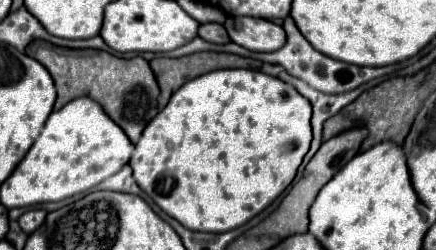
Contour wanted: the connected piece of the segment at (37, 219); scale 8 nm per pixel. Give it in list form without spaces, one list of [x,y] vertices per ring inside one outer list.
[[[28,210],[28,212],[24,212],[24,214],[18,218],[18,224],[20,224],[20,228],[22,228],[26,234],[32,234],[32,232],[36,232],[36,230],[42,226],[44,218],[46,218],[46,212],[44,212],[44,210]]]

